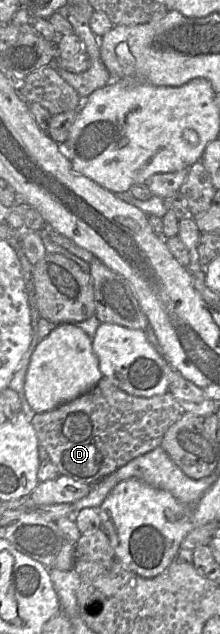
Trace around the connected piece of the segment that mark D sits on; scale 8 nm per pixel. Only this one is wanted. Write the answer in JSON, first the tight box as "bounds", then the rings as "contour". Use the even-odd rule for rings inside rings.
{"bounds":[32,376,185,484],"contour":[[[102,376],[102,379],[86,393],[51,411],[36,413],[32,418],[32,425],[39,445],[46,449],[60,475],[83,484],[97,484],[134,458],[161,446],[167,430],[184,413],[185,410],[170,392],[152,397],[132,396]]]}

